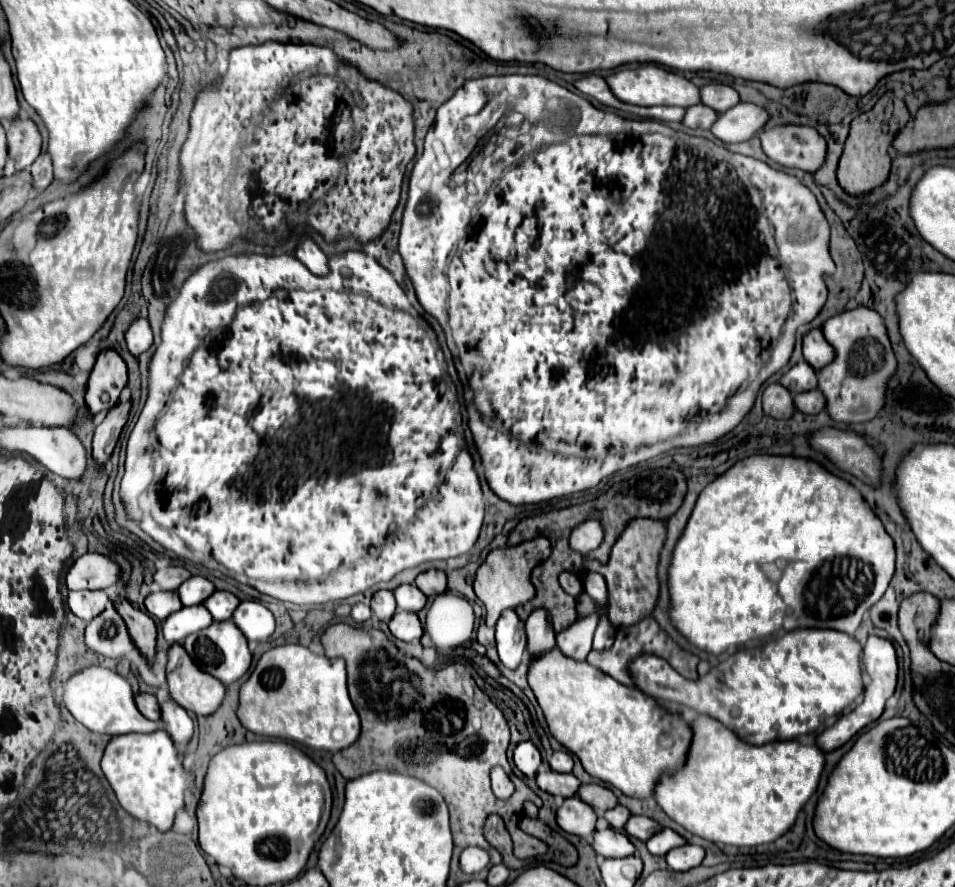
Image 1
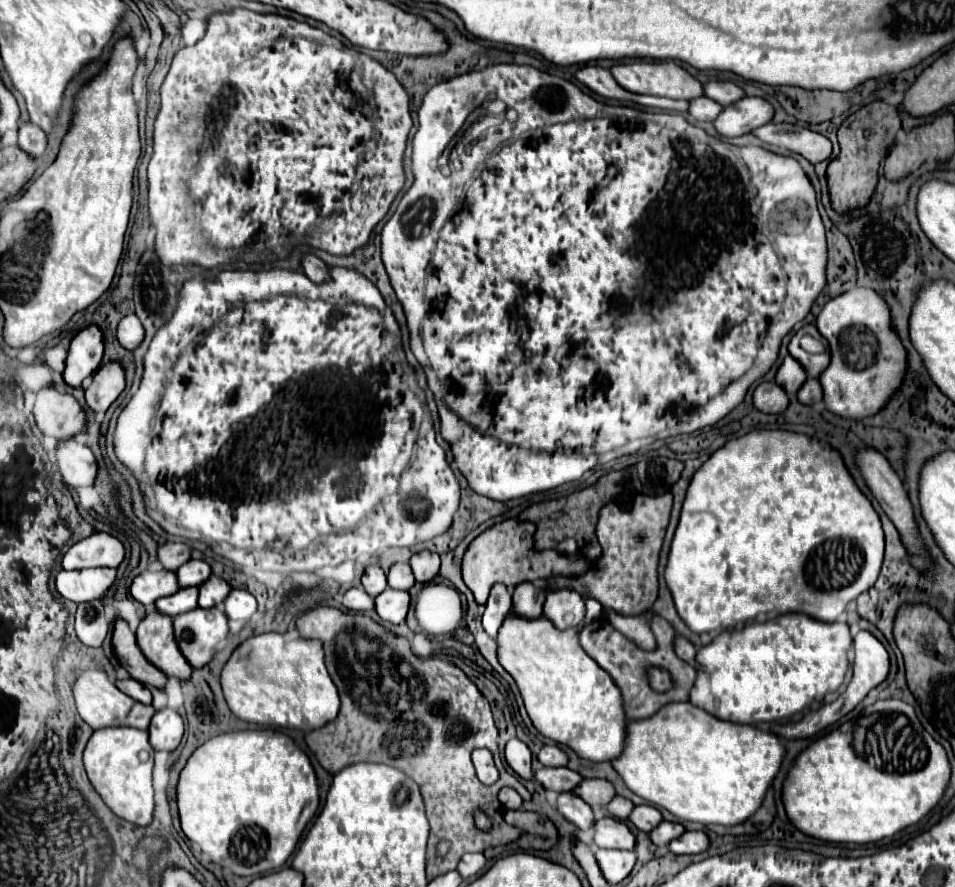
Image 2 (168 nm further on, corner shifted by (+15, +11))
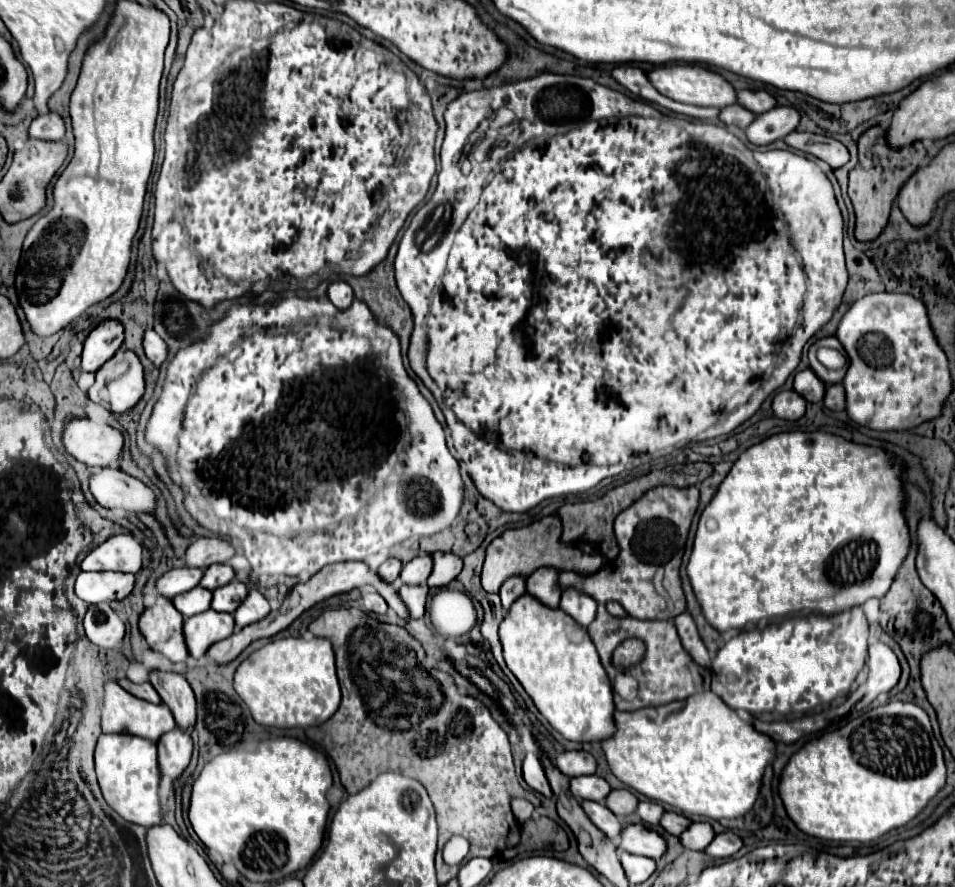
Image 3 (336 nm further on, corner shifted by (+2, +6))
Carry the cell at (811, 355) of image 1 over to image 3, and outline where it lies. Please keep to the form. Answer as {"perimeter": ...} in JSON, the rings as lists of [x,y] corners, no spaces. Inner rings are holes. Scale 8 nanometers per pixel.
{"perimeter":[[[812,345],[812,347],[810,347],[810,353],[808,353],[810,369],[812,369],[826,385],[842,383],[842,379],[844,379],[844,375],[846,375],[846,367],[844,367],[844,369],[826,369],[826,367],[816,359],[816,349],[818,349],[818,345]]]}

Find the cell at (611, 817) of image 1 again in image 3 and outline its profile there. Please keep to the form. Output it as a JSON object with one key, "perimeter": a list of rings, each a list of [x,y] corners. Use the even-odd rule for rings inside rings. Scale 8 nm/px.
{"perimeter":[[[646,801],[646,803],[640,803],[638,805],[638,817],[642,819],[642,821],[646,821],[646,823],[650,823],[650,825],[658,825],[660,823],[660,819],[662,819],[662,815],[664,815],[664,807],[662,805],[658,805],[658,803],[650,803],[650,801]]]}

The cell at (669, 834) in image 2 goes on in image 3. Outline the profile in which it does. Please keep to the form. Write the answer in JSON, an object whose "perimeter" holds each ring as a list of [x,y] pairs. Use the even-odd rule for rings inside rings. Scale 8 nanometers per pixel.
{"perimeter":[[[692,823],[682,835],[682,845],[688,847],[688,849],[694,849],[694,851],[704,851],[712,839],[714,839],[714,829],[710,823]]]}

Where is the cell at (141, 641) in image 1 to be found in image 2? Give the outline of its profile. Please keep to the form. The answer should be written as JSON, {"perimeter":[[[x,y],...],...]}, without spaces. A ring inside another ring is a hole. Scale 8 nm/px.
{"perimeter":[[[123,618],[115,620],[113,628],[113,650],[119,660],[119,664],[131,674],[131,678],[139,680],[141,684],[151,684],[155,688],[163,688],[167,682],[167,676],[161,674],[155,666],[147,662],[141,648],[137,646],[135,632],[131,632],[129,624]]]}

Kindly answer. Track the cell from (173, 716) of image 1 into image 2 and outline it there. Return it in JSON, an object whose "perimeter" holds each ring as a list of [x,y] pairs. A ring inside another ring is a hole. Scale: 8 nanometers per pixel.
{"perimeter":[[[157,710],[149,726],[149,742],[155,750],[175,750],[183,738],[183,718],[171,710]]]}

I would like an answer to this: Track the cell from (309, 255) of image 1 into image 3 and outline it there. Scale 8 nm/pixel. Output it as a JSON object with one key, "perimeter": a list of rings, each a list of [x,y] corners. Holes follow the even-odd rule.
{"perimeter":[[[338,281],[338,283],[332,283],[330,289],[328,289],[328,299],[334,303],[334,307],[338,309],[348,309],[350,303],[354,301],[354,293],[352,293],[352,287],[344,281]]]}

